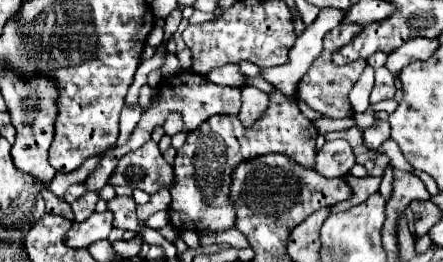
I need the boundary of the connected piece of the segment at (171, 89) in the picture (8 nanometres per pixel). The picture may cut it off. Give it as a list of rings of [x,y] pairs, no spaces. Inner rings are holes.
[[[185,71],[185,73],[181,73],[181,75],[173,77],[173,79],[161,79],[161,83],[159,83],[159,101],[151,103],[151,109],[147,113],[143,113],[143,117],[137,123],[135,131],[131,133],[129,141],[123,145],[123,151],[129,153],[129,151],[139,149],[141,145],[145,145],[151,139],[151,131],[157,125],[163,125],[163,121],[167,119],[167,113],[171,113],[171,111],[179,111],[183,115],[185,129],[193,131],[213,115],[239,113],[239,109],[241,109],[239,87],[219,87],[215,83],[209,83],[209,79],[203,79],[201,75],[197,75],[193,71]]]

